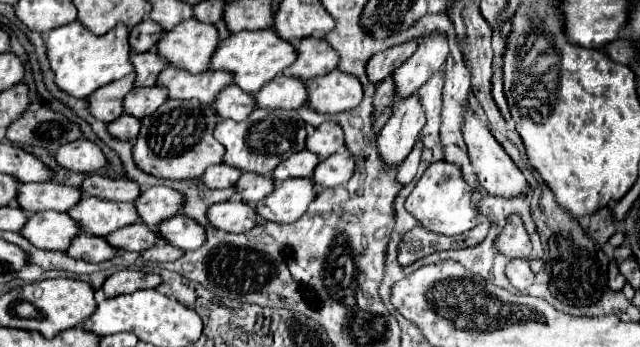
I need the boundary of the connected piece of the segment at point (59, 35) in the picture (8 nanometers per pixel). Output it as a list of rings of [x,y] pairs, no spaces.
[[[80,21],[52,29],[46,37],[46,47],[48,47],[50,67],[56,73],[56,85],[74,97],[88,97],[98,87],[108,85],[132,73],[134,67],[130,65],[128,37],[130,37],[128,25],[116,25],[110,33],[102,37],[88,33],[88,29]]]

